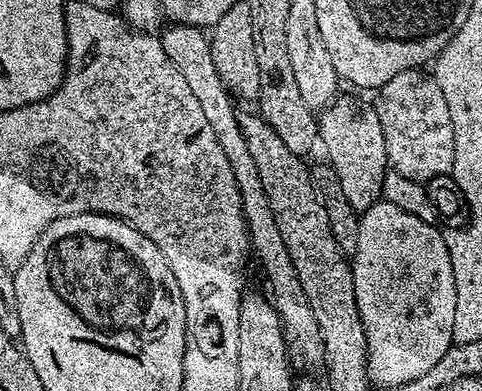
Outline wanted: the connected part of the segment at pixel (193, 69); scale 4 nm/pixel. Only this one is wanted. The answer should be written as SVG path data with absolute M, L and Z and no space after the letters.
M168 24L159 31L158 34L160 43L162 44L162 52L166 52L166 56L170 56L170 64L174 64L174 68L178 68L182 72L182 77L186 80L186 85L190 87L190 92L194 92L194 96L198 99L198 104L202 104L202 112L206 115L206 120L210 123L210 128L214 128L214 136L218 136L218 144L222 144L222 152L226 152L226 160L230 160L230 168L234 168L234 180L238 184L238 192L242 200L242 212L244 213L244 226L248 229L248 241L251 249L256 250L256 258L260 261L260 266L264 269L264 278L268 281L266 287L267 293L270 295L280 317L280 327L284 330L284 340L286 348L288 349L288 357L293 363L296 362L300 366L317 366L319 367L324 360L324 345L322 344L322 332L318 328L318 320L314 320L314 308L310 308L310 300L306 300L306 292L302 292L302 284L298 280L298 272L294 272L294 264L290 260L290 252L286 252L286 244L282 240L282 232L278 232L278 223L274 221L274 211L270 209L270 200L266 200L266 191L262 189L262 176L258 176L258 168L254 168L254 156L250 156L250 148L246 148L246 140L242 136L242 128L238 124L236 115L238 113L237 107L234 108L234 99L228 90L222 84L222 76L218 76L218 68L214 68L214 56L212 55L212 44L209 35L205 33L201 27L198 26L178 26L175 24Z

